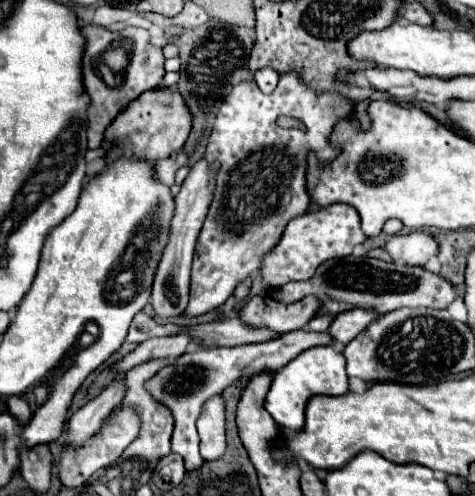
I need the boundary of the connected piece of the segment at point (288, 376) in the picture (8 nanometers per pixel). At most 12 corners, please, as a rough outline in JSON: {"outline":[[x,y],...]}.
{"outline":[[303,350],[277,370],[265,398],[277,424],[303,428],[313,394],[349,390],[345,356]]}

